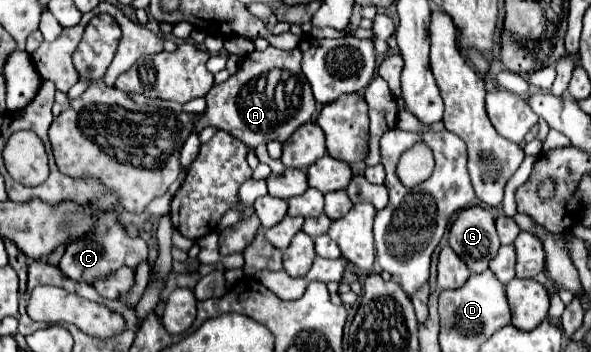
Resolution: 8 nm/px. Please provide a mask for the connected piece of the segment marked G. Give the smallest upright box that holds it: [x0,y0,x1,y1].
[449,206,501,274]

